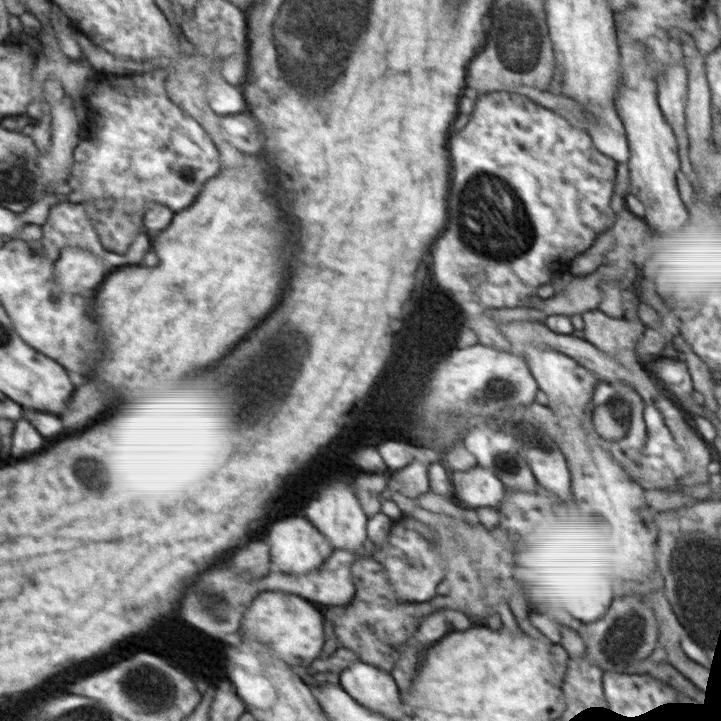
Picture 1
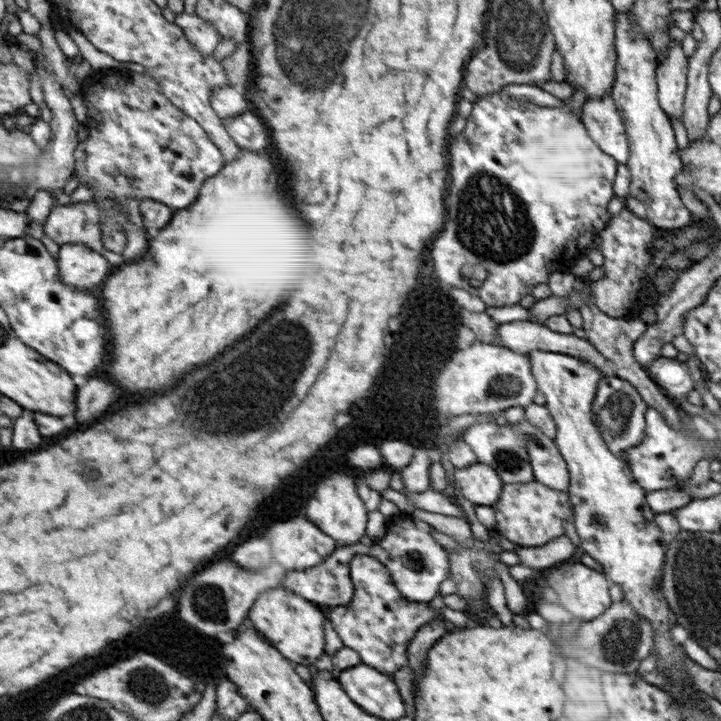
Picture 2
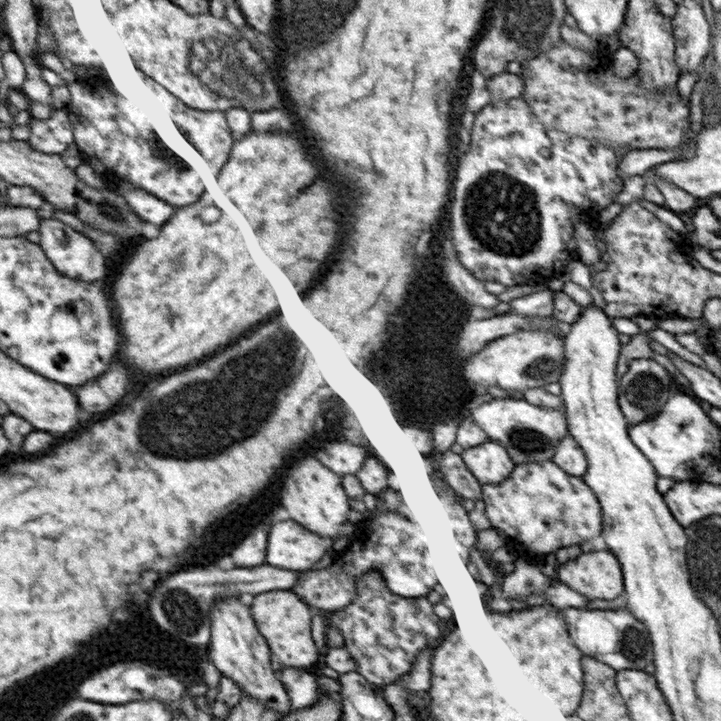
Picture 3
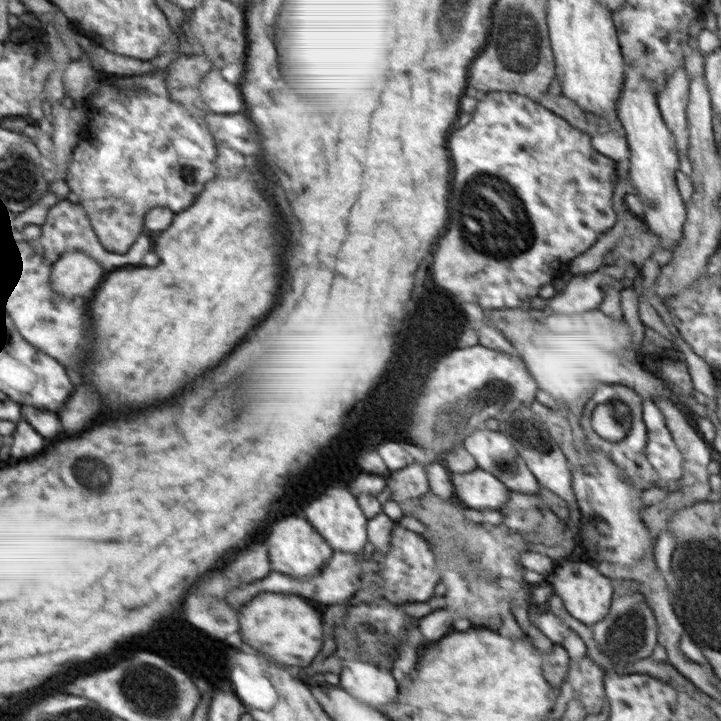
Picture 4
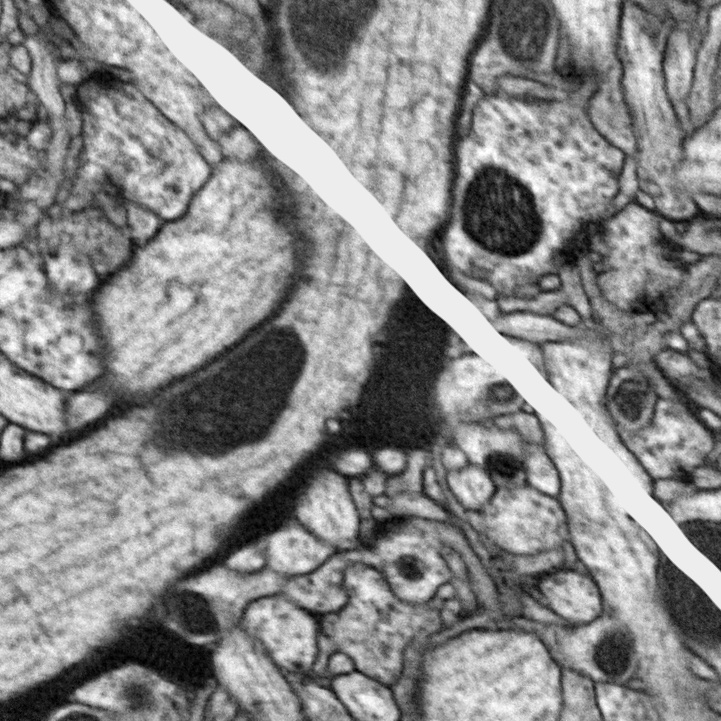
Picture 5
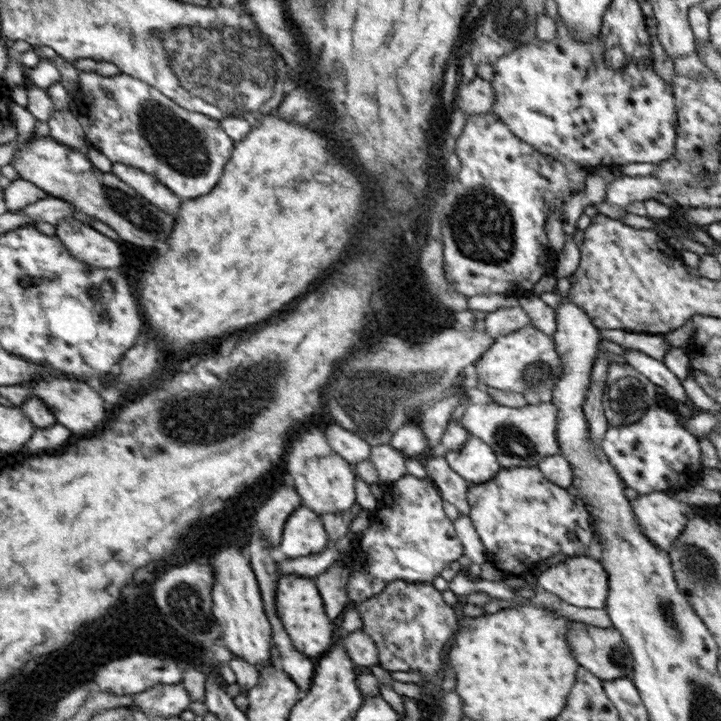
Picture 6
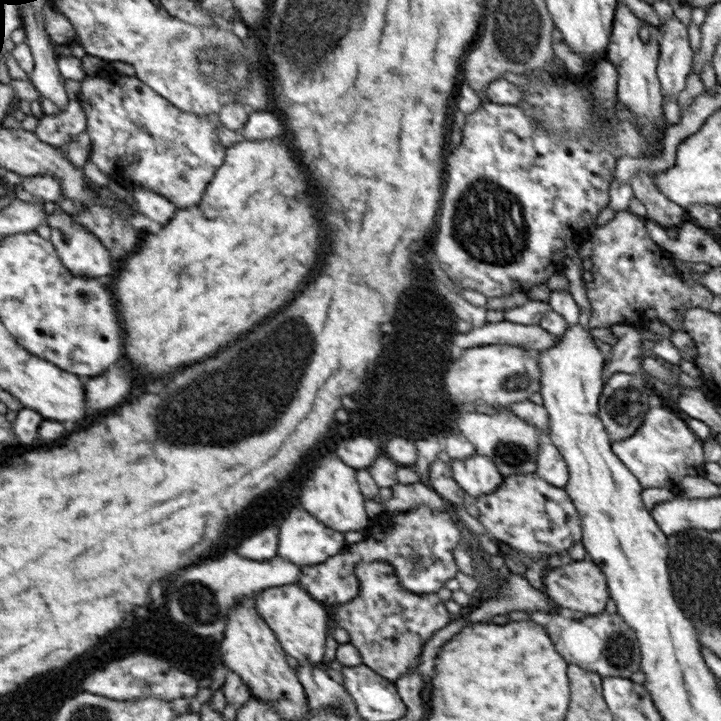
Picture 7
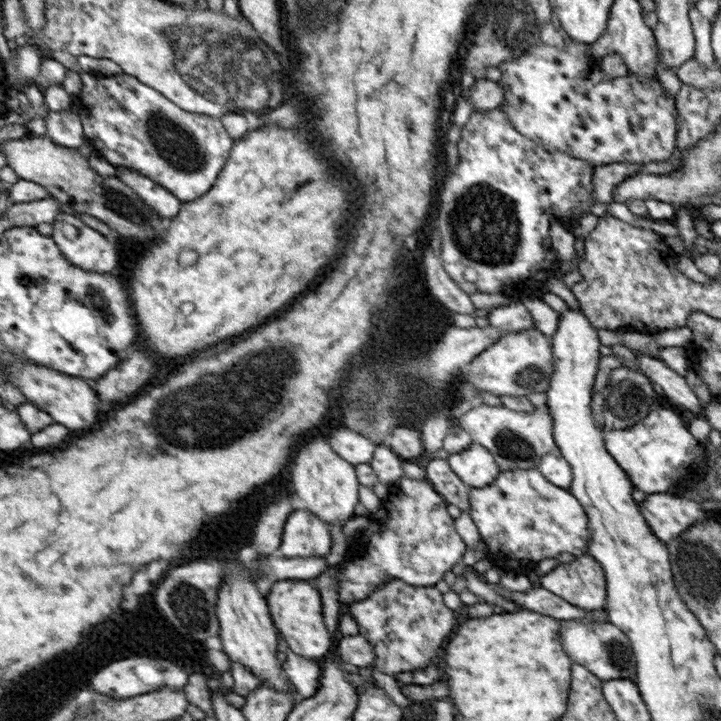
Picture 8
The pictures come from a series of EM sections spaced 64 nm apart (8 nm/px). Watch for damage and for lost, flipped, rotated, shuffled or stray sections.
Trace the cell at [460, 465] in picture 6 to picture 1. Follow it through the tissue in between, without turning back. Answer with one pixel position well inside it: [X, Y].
[476, 488]

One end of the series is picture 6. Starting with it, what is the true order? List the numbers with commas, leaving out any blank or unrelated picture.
6, 8, 3, 7, 5, 2, 1, 4

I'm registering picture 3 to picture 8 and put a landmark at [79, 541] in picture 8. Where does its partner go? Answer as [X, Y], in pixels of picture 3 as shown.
[67, 549]

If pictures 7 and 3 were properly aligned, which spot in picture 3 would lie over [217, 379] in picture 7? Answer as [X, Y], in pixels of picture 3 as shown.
[205, 387]

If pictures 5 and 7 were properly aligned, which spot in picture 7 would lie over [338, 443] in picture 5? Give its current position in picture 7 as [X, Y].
[346, 435]

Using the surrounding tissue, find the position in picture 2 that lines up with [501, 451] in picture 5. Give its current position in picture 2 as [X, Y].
[509, 443]

